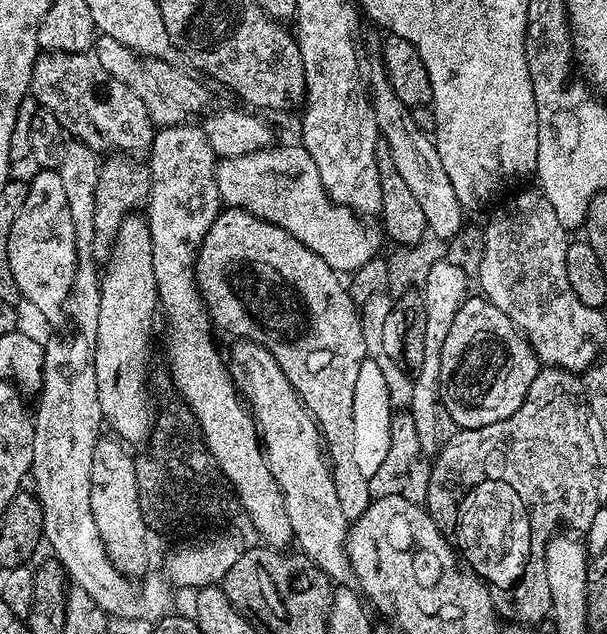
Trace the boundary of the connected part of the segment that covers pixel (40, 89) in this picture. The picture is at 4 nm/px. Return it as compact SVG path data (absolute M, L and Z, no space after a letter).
M50 51L36 56L36 64L32 70L32 85L30 95L36 99L43 110L54 113L58 117L61 128L68 131L73 140L85 143L95 153L123 153L133 157L140 157L151 148L152 138L157 133L150 114L146 111L141 98L134 90L128 88L117 77L102 67L95 53L83 51L82 53L62 53Z

